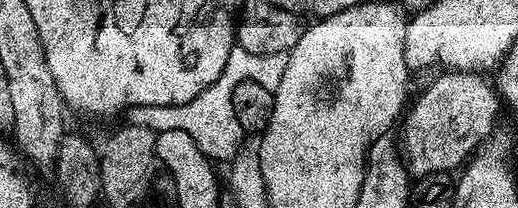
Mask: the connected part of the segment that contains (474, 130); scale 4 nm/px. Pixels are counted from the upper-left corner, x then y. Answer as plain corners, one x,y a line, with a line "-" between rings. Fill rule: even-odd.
442,72
415,102
413,99
412,105
405,111
404,121
401,123
400,149
406,159
406,169
415,179
429,174
457,171
478,149
482,139
495,129
500,95
491,83
489,86
482,78
485,77
478,72

